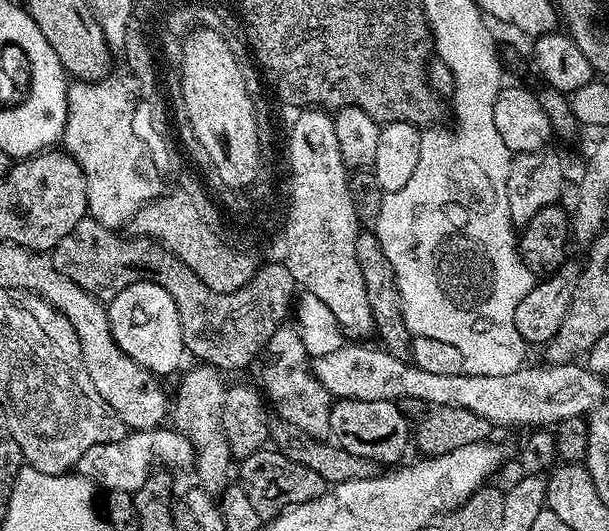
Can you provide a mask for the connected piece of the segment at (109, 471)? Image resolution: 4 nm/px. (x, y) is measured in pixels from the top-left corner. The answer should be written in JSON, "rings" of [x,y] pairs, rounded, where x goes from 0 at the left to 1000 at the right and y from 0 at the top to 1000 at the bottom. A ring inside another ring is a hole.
{"rings":[[[263,800],[250,810],[213,810],[195,831],[176,831],[169,838],[149,838],[136,861],[130,861],[125,893],[143,898],[161,919],[174,927],[205,923],[222,928],[253,893],[256,872],[271,879],[310,879],[320,872],[320,851],[314,831],[289,808]],[[274,804],[274,806],[273,806]],[[278,810],[278,812],[276,812]]]}

